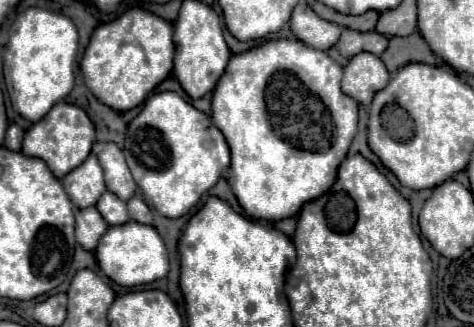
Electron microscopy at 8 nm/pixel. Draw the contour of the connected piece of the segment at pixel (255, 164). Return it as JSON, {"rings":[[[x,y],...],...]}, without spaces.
{"rings":[[[271,40],[265,42],[261,46],[255,46],[243,54],[233,54],[225,74],[219,78],[215,90],[213,90],[213,124],[223,132],[223,136],[227,138],[227,144],[231,148],[231,188],[233,194],[237,196],[241,208],[257,220],[283,220],[289,216],[295,216],[301,206],[313,198],[319,198],[321,194],[325,194],[325,190],[329,190],[329,186],[333,186],[335,178],[337,178],[337,168],[343,162],[343,158],[347,156],[347,150],[353,142],[353,136],[357,134],[357,102],[353,98],[349,98],[347,94],[341,92],[341,76],[343,76],[343,68],[327,56],[327,52],[321,50],[313,50],[311,46],[305,46],[303,42],[297,40]]]}

